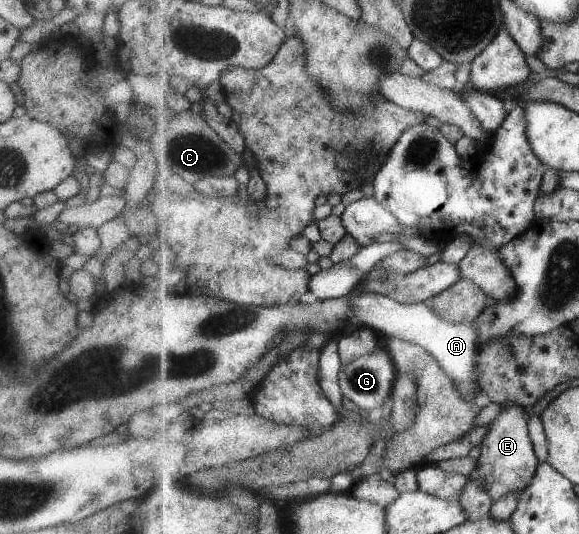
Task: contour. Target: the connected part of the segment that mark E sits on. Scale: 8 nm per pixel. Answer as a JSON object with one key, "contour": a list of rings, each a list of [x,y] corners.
{"contour":[[[509,402],[504,404],[503,408],[504,411],[490,425],[490,430],[480,445],[481,454],[477,461],[478,465],[469,475],[469,478],[485,488],[493,501],[498,501],[515,491],[525,490],[537,475],[537,469],[541,463],[530,441],[528,419],[526,419],[527,409]]]}

